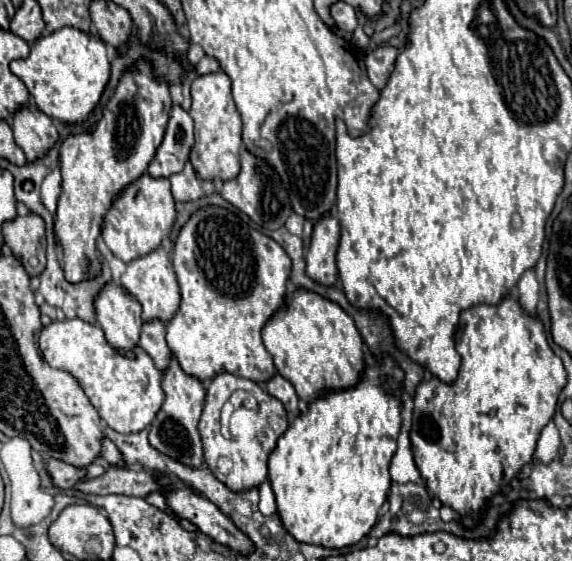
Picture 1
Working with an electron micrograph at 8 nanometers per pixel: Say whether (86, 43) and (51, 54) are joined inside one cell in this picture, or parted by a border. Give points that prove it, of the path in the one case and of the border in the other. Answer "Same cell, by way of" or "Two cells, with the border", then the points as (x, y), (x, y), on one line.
Same cell, by way of (68, 34)

